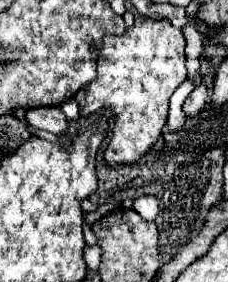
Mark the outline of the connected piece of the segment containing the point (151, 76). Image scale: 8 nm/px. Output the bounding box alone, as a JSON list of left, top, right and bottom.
[74,20,186,166]

